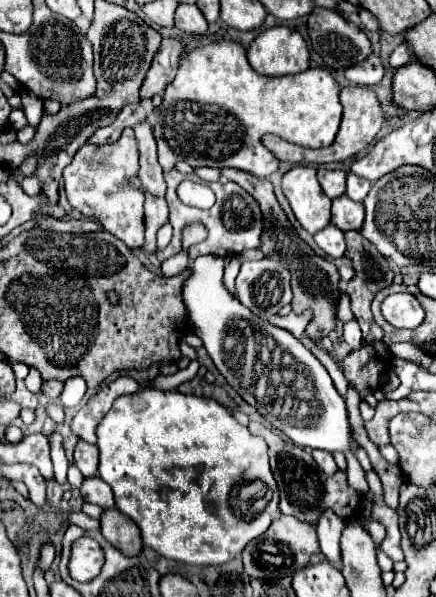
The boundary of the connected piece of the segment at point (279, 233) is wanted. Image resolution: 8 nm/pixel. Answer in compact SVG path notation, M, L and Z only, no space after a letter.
M224 169L222 175L228 179L228 181L234 181L238 183L244 191L248 191L260 205L260 211L262 211L262 223L264 223L264 231L262 231L262 243L260 243L260 251L272 259L272 261L278 261L282 263L290 275L292 275L292 311L294 313L304 313L304 311L312 311L312 319L306 327L306 335L312 337L312 339L318 339L318 337L324 337L328 335L334 327L336 327L336 305L338 305L338 299L342 295L342 291L338 289L338 283L340 283L340 275L338 275L338 269L334 263L328 263L326 259L322 259L320 255L316 255L302 239L300 235L294 231L294 227L290 225L288 217L284 215L280 203L276 201L276 195L274 195L274 187L268 179L258 179L246 171L240 171L240 169Z

